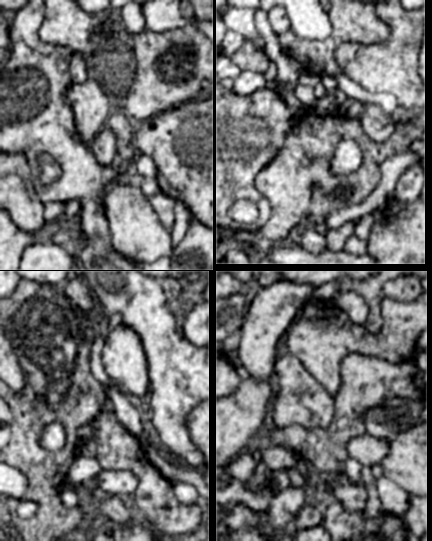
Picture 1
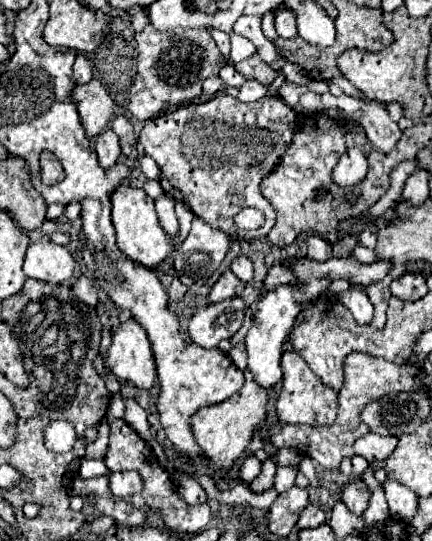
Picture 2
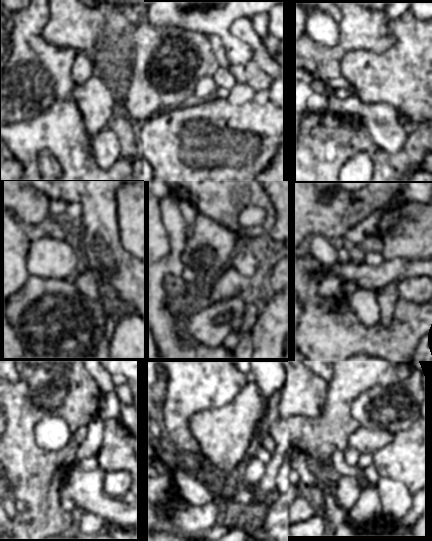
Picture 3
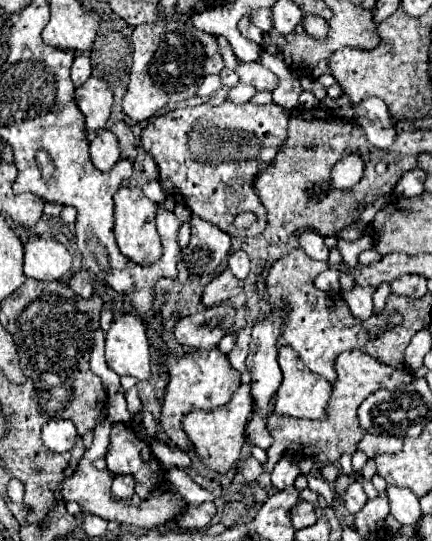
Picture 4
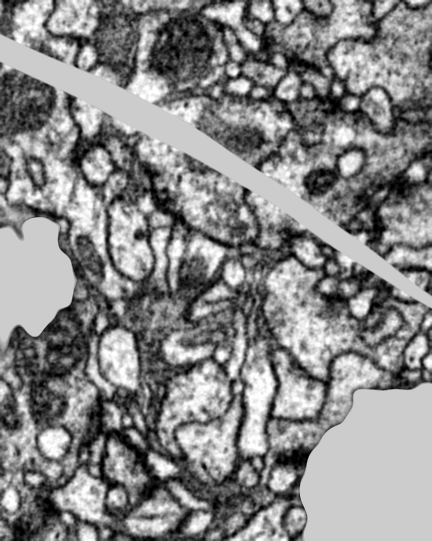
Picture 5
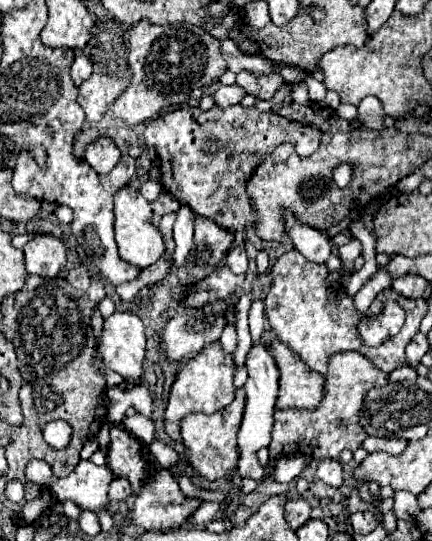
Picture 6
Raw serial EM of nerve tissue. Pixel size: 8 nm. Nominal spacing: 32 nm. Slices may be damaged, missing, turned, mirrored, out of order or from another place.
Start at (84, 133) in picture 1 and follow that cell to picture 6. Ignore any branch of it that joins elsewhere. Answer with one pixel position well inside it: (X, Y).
(96, 94)

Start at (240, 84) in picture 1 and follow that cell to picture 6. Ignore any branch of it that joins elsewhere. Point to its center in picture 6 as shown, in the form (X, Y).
(227, 95)

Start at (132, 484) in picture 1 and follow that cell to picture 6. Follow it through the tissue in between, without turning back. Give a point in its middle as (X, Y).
(121, 489)

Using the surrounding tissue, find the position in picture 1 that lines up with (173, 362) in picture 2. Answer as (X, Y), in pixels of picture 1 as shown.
(165, 362)

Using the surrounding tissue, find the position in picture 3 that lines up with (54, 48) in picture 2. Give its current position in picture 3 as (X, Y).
(54, 47)

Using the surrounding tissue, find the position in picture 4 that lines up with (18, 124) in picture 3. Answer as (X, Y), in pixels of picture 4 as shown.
(18, 125)

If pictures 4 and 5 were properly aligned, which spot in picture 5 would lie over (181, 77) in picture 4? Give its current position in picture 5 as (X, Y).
(187, 66)

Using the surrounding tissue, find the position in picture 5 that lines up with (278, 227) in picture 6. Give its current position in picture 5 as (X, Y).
(274, 235)

